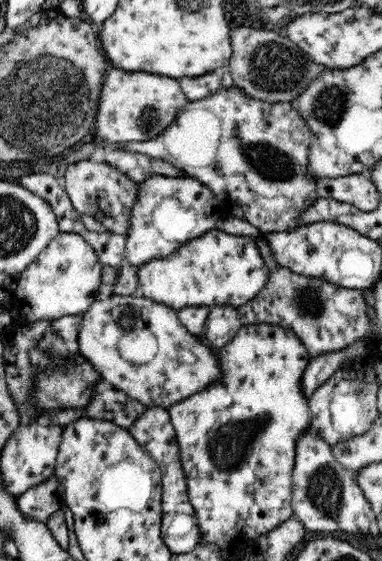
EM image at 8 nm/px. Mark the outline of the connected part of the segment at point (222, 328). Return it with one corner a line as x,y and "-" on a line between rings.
214,305
210,307
202,339
218,351
231,341
242,328
241,319
236,307

